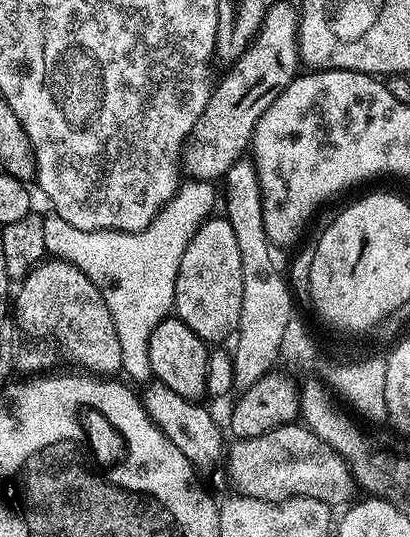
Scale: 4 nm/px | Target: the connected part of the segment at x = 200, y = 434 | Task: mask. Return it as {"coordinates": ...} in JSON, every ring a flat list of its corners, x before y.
{"coordinates":[[158,381,143,387,142,401,144,411,150,416,152,423,163,432,170,444,174,444,174,448,178,448,178,452,182,452,182,456,186,456,193,467,212,466,223,456,224,434,220,431,215,416,206,407,200,406,204,404,178,396,178,392,170,392,170,388]]}

